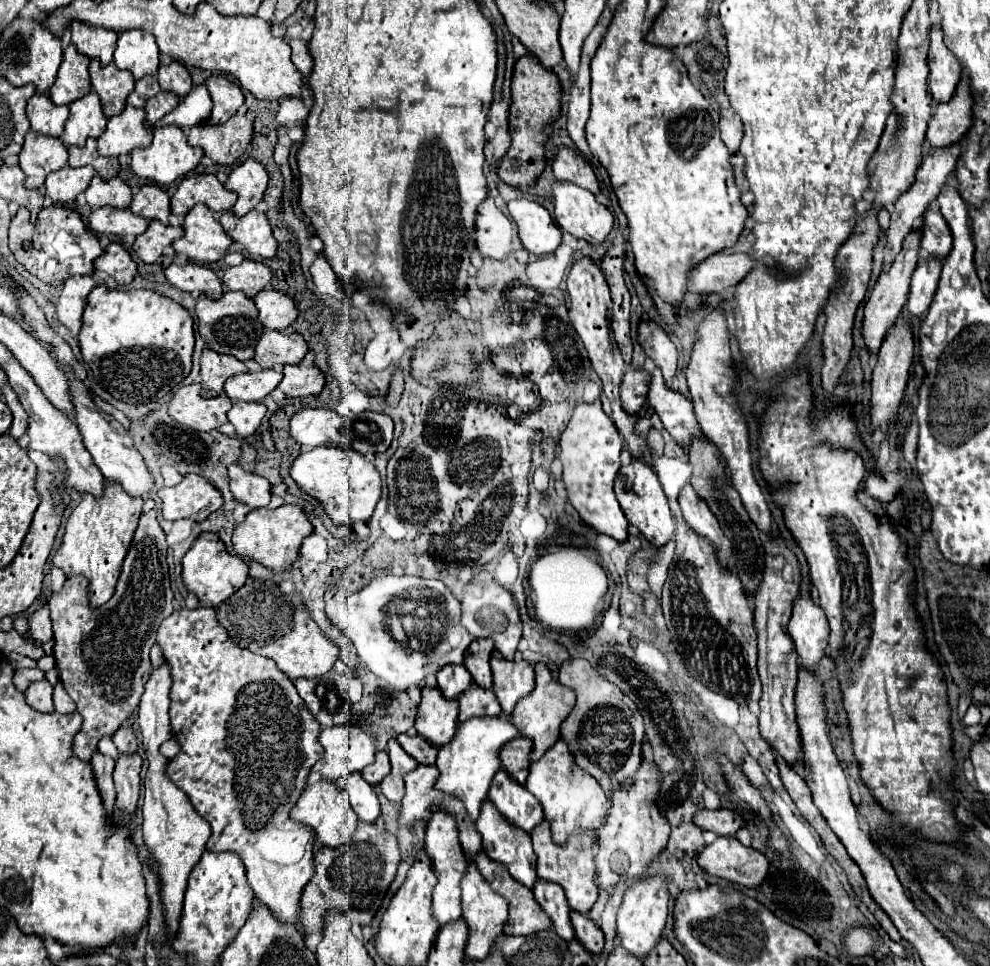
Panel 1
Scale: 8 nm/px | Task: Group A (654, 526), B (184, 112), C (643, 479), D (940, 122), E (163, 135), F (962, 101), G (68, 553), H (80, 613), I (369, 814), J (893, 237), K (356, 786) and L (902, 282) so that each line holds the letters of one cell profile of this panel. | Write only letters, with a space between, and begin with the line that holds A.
A C
B
D F
E
G
H
I K
J
L

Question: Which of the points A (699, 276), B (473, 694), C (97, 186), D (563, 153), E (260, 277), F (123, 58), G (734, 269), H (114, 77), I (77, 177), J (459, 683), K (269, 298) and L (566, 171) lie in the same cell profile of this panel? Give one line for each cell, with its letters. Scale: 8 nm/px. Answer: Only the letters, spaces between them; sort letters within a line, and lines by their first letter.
A G
B
C
D L
E
F
H
I
J
K

